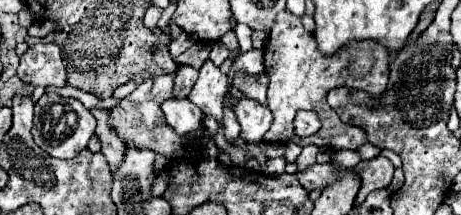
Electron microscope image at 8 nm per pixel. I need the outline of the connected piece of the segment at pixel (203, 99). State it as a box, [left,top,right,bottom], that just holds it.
[189,59,231,121]

